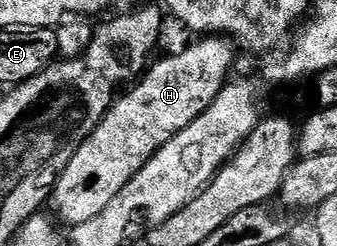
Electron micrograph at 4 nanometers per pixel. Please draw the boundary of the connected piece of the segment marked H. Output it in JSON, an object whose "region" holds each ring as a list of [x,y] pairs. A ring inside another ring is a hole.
{"region":[[[203,36],[195,40],[192,46],[185,47],[180,54],[171,54],[160,62],[152,61],[146,73],[126,91],[128,94],[124,98],[123,95],[116,97],[101,124],[92,132],[89,140],[77,148],[73,160],[69,160],[49,199],[49,206],[55,209],[54,217],[60,223],[67,222],[66,225],[72,227],[85,224],[85,220],[93,220],[93,216],[100,214],[105,204],[109,204],[109,200],[113,200],[113,196],[117,196],[117,192],[121,192],[121,188],[125,188],[125,184],[129,184],[129,180],[141,172],[143,165],[159,149],[169,144],[177,132],[189,128],[189,124],[193,124],[193,120],[197,120],[197,116],[201,116],[201,112],[205,112],[209,104],[217,100],[223,87],[228,85],[227,73],[235,62],[234,49],[236,47],[226,37]]]}

